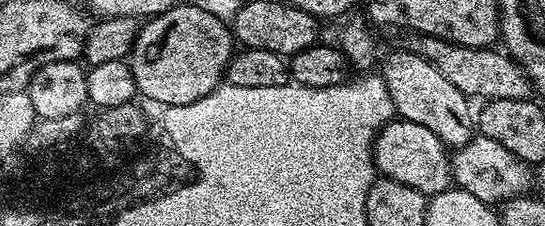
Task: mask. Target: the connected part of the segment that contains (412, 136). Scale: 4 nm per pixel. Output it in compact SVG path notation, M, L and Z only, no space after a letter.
M393 117L384 124L372 144L372 161L383 178L410 185L428 197L453 186L452 161L445 143L426 125L418 125L414 121Z

